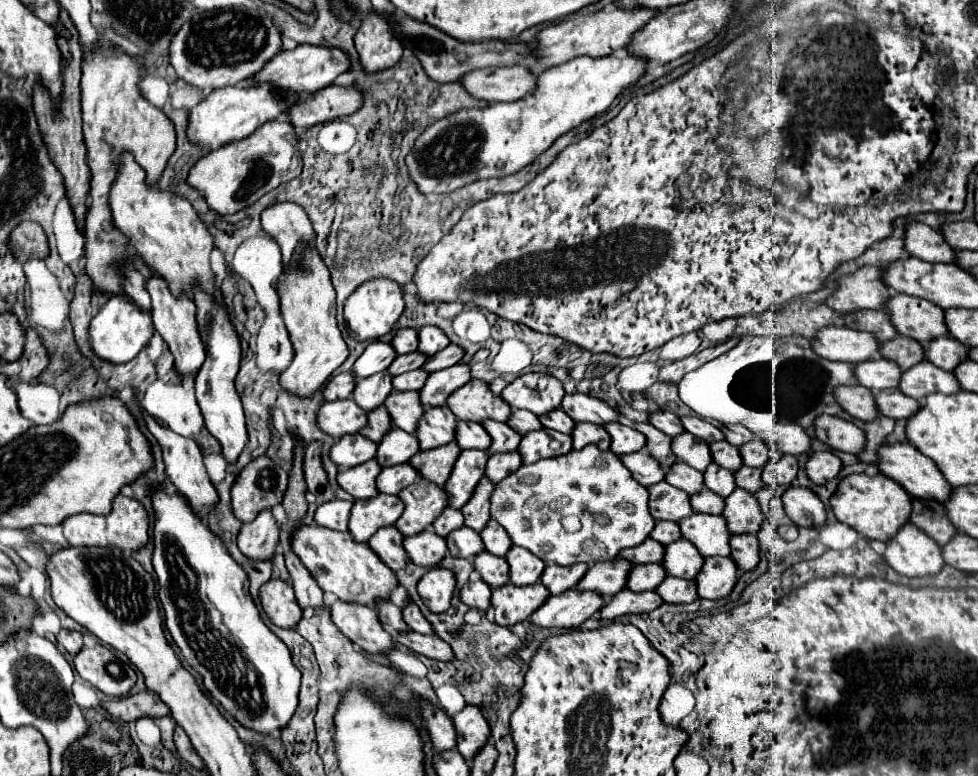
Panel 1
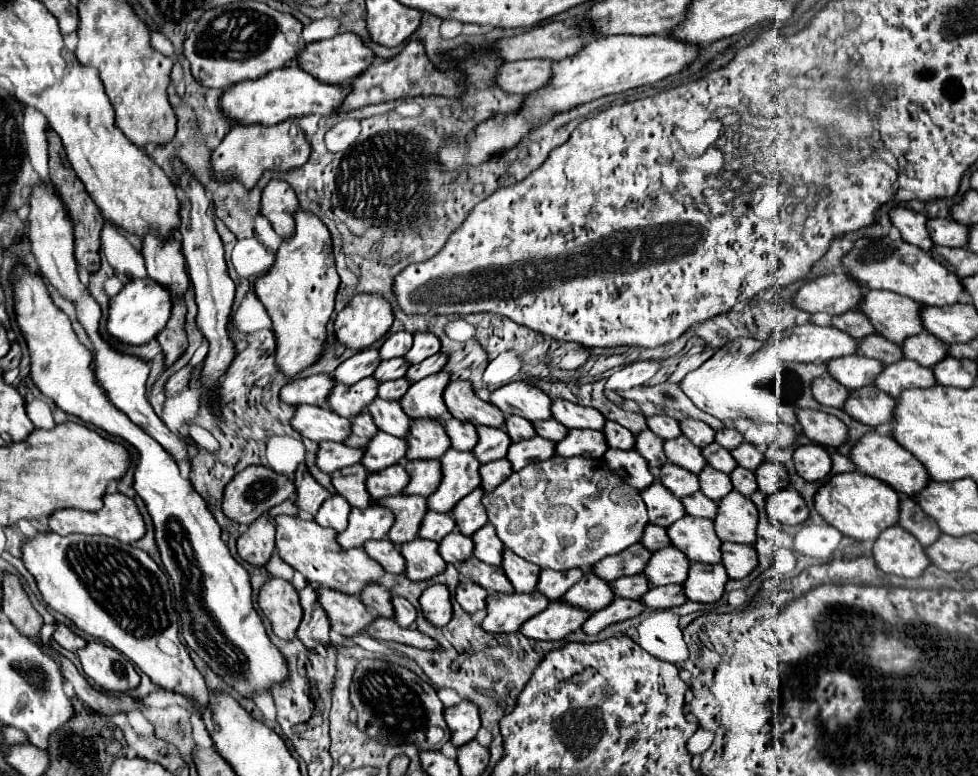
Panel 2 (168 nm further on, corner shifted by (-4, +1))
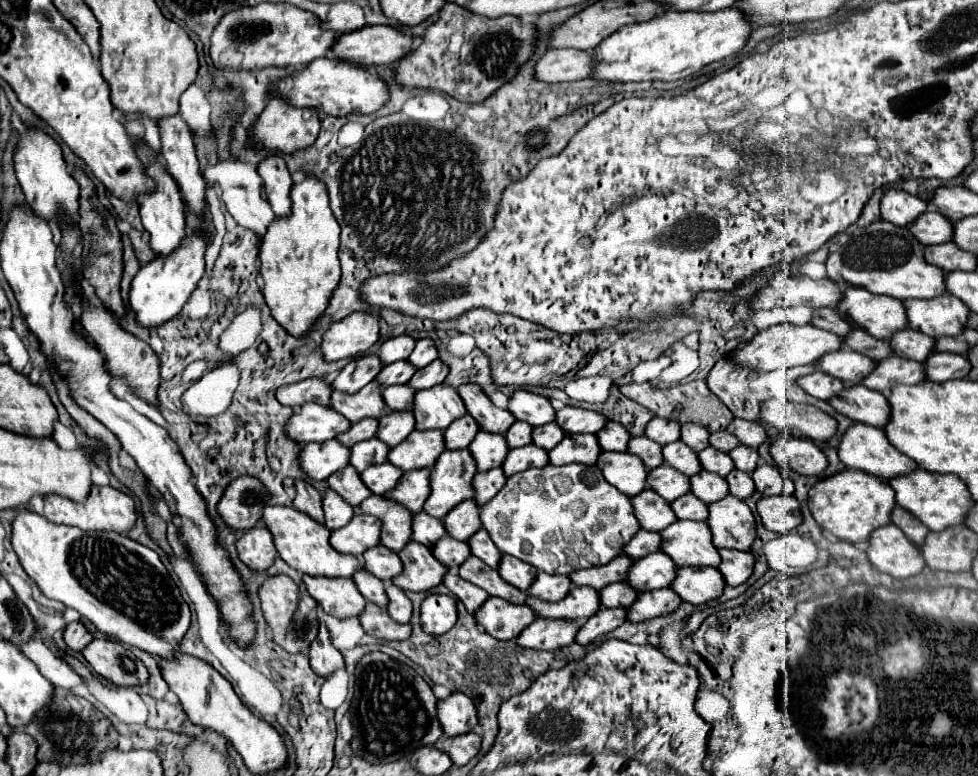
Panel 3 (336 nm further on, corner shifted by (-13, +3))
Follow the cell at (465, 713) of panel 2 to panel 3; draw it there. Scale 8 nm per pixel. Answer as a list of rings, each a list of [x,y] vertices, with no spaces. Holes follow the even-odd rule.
[[[458,691],[438,701],[438,719],[446,737],[456,737],[478,727],[476,707],[472,699]]]

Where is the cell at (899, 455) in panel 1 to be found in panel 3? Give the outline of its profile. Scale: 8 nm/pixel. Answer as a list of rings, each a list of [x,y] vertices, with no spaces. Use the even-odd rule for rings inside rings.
[[[852,423],[846,429],[846,433],[842,435],[840,445],[838,445],[838,457],[848,469],[860,469],[860,471],[866,471],[874,477],[886,479],[886,481],[892,477],[898,477],[898,475],[906,475],[918,467],[910,457],[906,457],[904,453],[900,453],[898,449],[894,449],[888,443],[882,429],[866,425],[866,423]]]

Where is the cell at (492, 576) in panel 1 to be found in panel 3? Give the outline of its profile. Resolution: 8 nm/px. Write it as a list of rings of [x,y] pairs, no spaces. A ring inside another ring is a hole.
[[[468,557],[460,567],[458,567],[458,575],[464,579],[464,581],[470,581],[472,585],[484,589],[488,595],[494,595],[494,597],[500,597],[500,599],[506,599],[508,603],[516,603],[516,605],[522,605],[526,601],[526,595],[504,583],[504,579],[500,579],[498,571],[488,567],[486,563],[480,563],[480,559],[476,557]]]

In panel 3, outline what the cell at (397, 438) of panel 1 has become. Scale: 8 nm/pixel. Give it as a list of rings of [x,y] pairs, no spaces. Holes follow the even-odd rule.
[[[368,439],[368,441],[360,441],[350,449],[350,465],[362,473],[366,467],[376,465],[376,463],[384,463],[386,455],[388,455],[388,445],[384,445],[380,439]]]

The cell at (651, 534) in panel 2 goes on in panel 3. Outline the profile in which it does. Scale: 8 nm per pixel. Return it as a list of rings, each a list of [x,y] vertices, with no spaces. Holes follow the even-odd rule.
[[[638,531],[632,541],[628,543],[628,547],[624,547],[622,555],[628,555],[630,559],[642,559],[646,557],[648,553],[654,553],[660,549],[660,535],[658,533],[652,533],[652,531]]]

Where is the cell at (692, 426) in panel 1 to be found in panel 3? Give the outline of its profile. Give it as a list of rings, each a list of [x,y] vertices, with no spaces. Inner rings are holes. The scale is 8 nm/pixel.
[[[684,423],[680,441],[686,443],[688,447],[692,447],[692,451],[702,451],[704,447],[708,447],[708,435],[710,433],[702,425],[698,425],[698,423]]]

